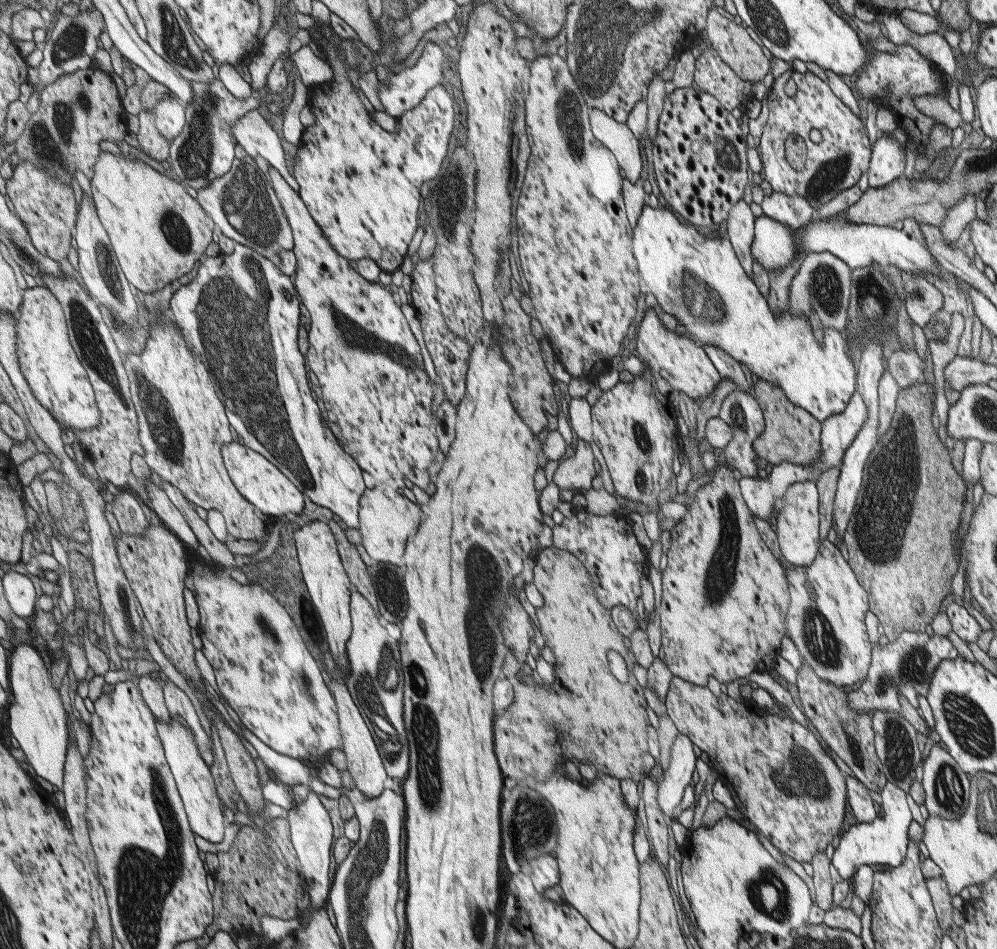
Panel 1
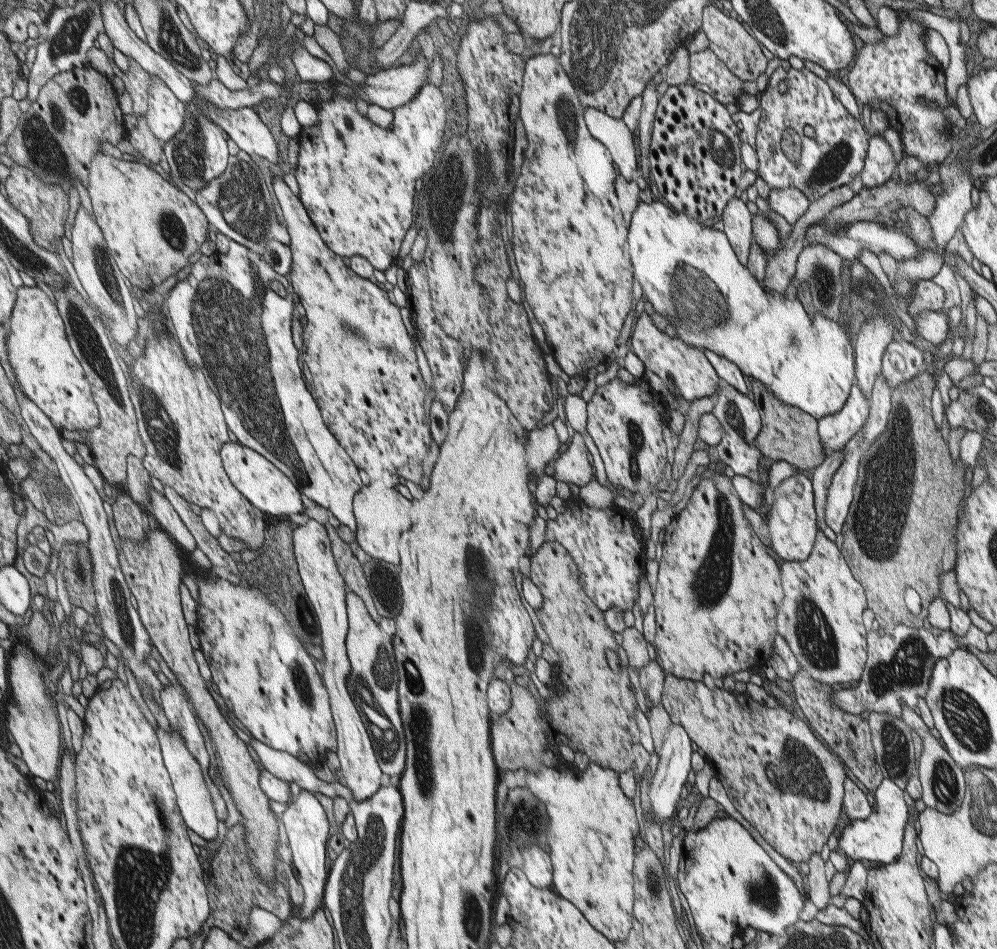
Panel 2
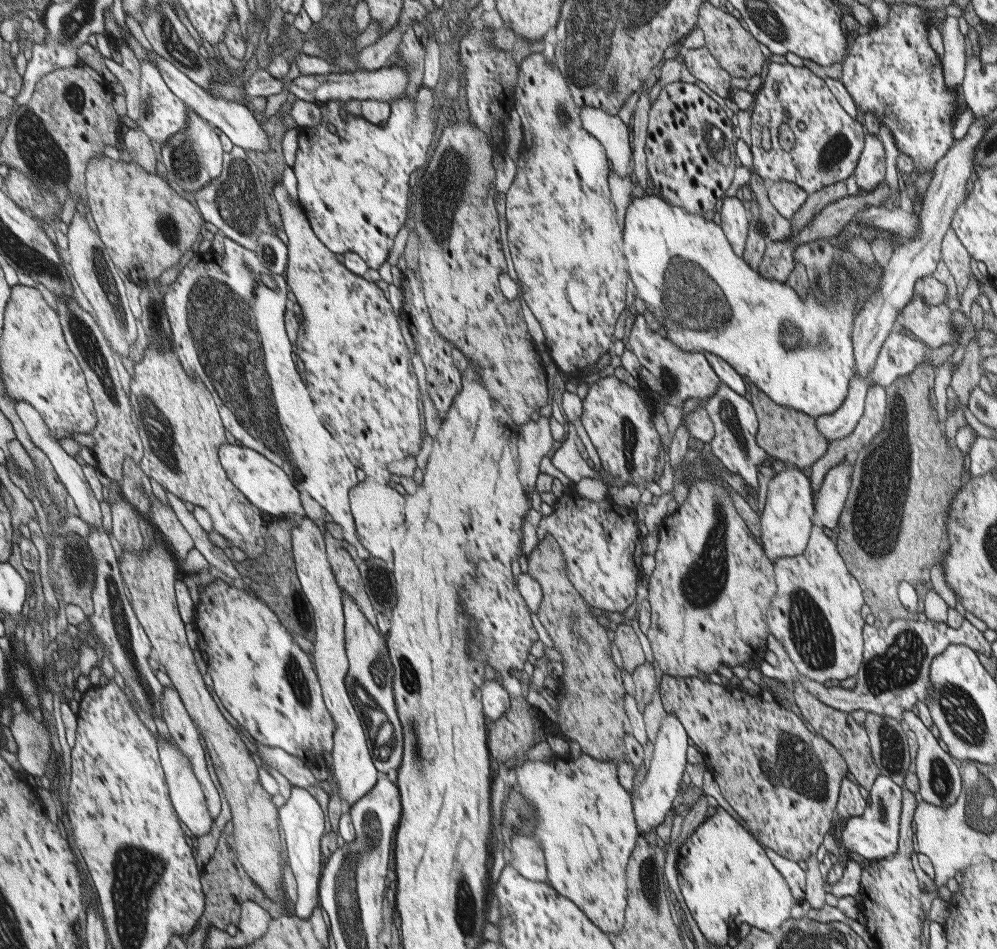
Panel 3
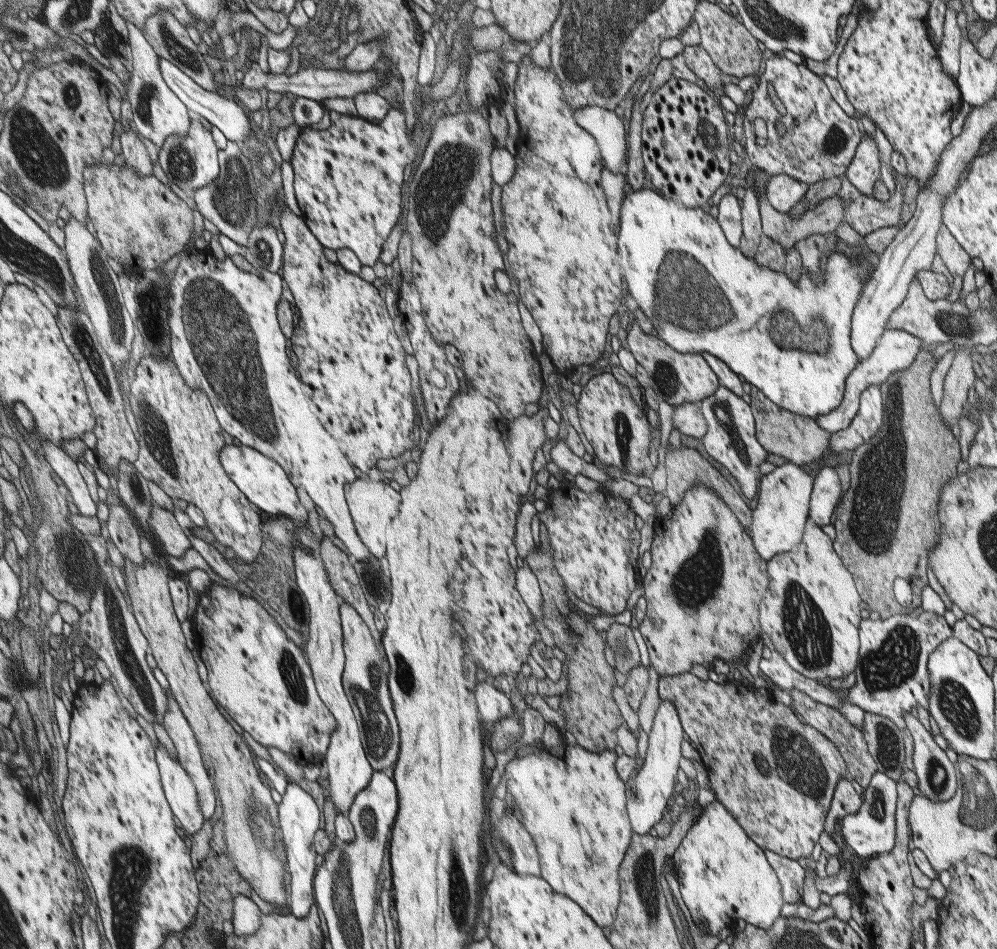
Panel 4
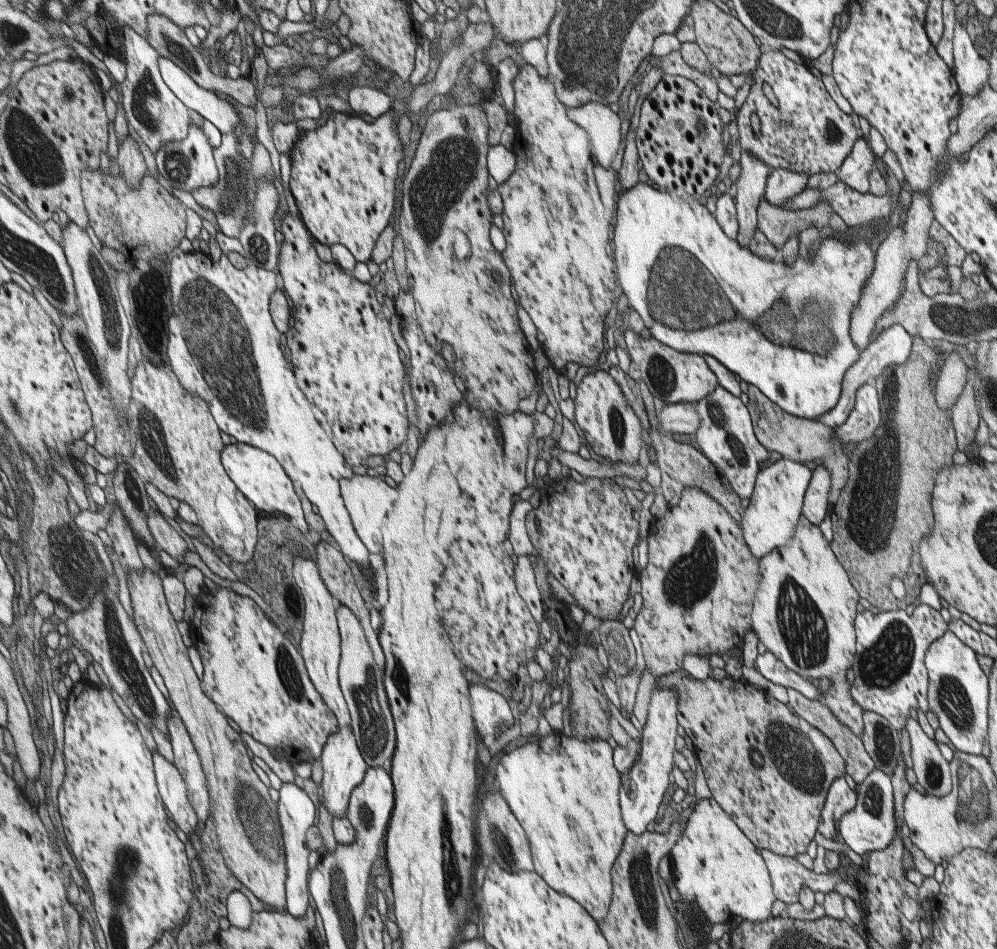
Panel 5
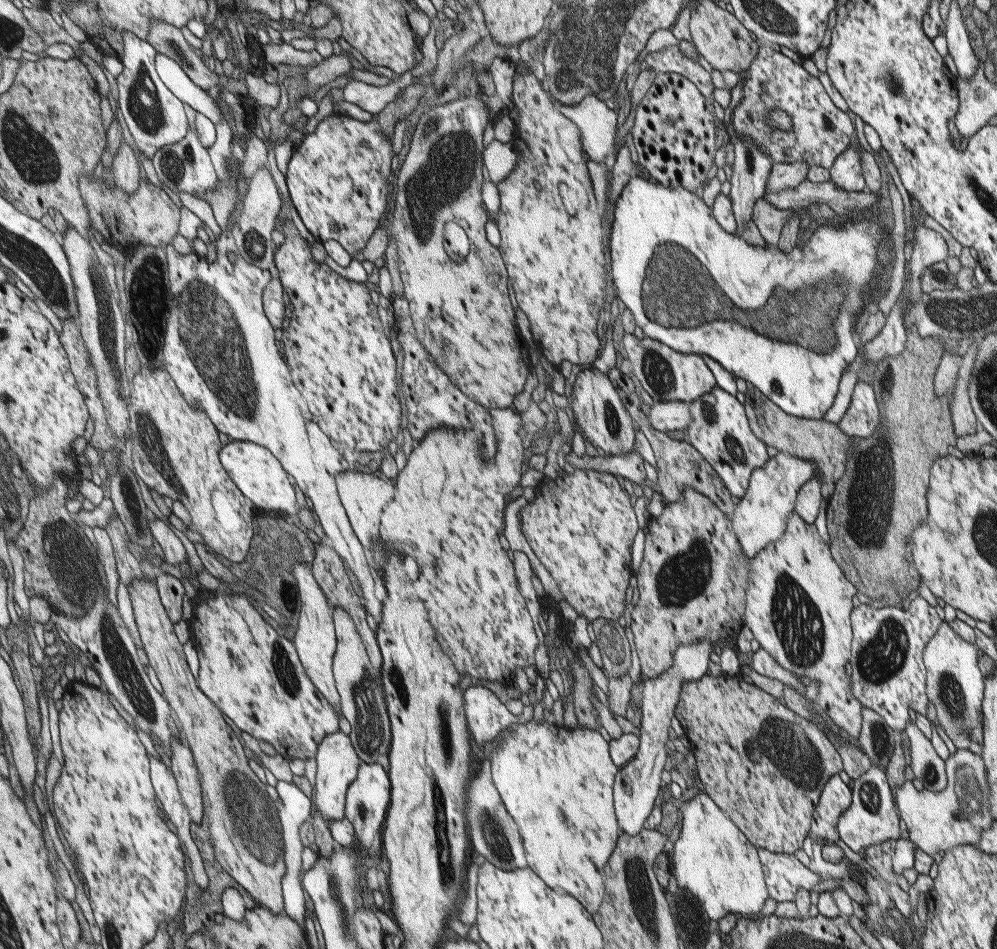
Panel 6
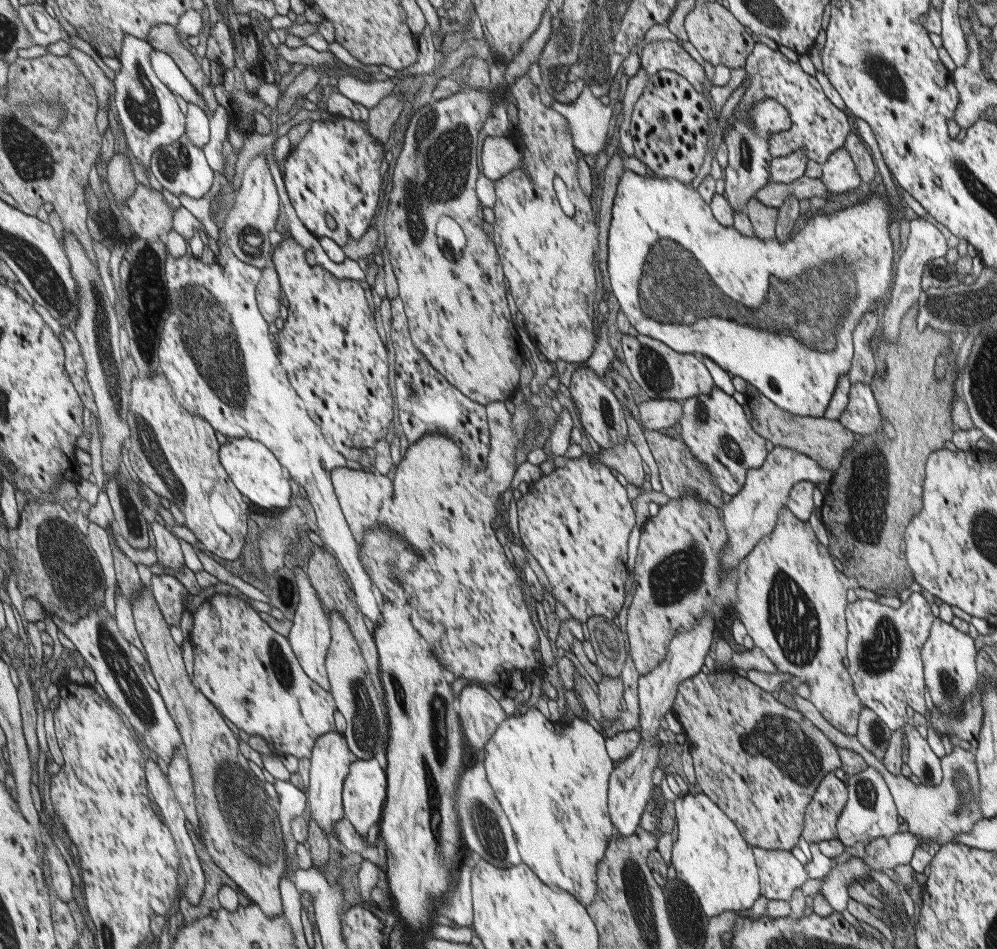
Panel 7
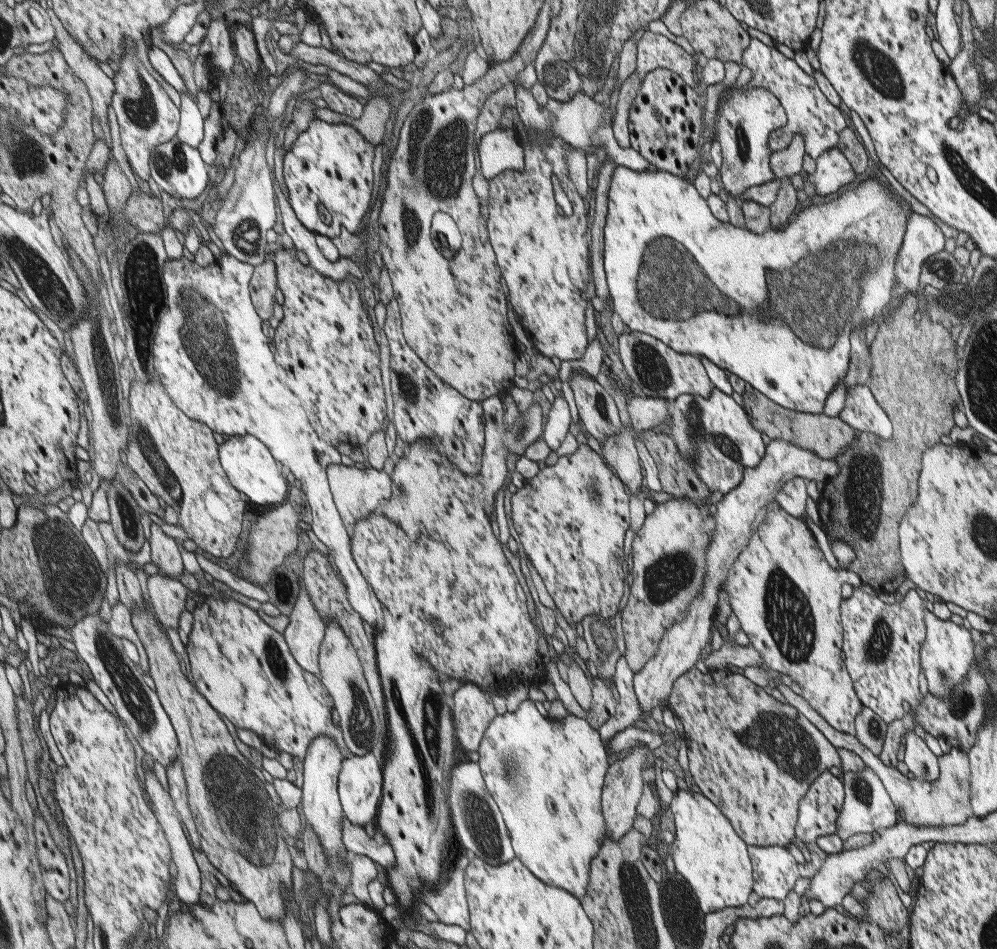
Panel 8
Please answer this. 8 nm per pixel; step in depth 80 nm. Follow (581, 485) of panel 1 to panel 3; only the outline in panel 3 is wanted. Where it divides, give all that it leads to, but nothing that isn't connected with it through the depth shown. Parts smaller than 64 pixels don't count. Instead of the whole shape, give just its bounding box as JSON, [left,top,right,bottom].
[551,426,600,485]

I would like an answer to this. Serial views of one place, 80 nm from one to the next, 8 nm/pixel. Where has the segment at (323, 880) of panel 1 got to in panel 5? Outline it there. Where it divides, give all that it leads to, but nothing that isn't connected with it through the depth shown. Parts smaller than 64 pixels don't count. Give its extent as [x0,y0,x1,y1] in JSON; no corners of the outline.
[278,782,317,917]

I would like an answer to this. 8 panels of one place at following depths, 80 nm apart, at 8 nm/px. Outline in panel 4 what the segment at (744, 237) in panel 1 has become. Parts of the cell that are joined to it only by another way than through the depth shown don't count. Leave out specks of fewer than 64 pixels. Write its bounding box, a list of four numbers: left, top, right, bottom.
[716,193,742,249]

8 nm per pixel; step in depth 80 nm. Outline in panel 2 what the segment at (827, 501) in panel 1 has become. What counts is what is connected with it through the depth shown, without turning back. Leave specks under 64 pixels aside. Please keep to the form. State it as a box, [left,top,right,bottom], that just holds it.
[810,449,843,531]

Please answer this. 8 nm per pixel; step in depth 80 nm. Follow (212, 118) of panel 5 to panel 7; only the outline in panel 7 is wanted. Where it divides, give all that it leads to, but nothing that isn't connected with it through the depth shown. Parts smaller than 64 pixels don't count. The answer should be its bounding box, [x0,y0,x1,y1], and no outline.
[151,49,207,111]

